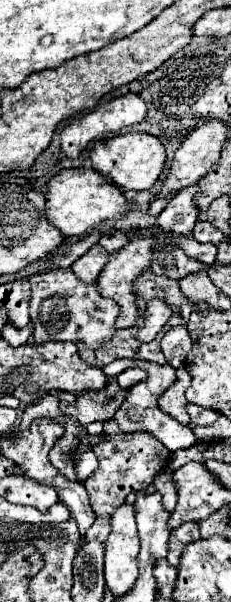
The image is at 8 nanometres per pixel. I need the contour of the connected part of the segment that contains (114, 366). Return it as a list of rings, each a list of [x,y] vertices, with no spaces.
[[[124,358],[110,362],[110,366],[104,366],[104,372],[106,372],[108,376],[118,376],[120,372],[124,372],[126,368],[132,368],[132,366],[136,366],[136,368],[142,368],[143,366],[146,372],[148,372],[148,378],[146,378],[144,382],[136,384],[132,390],[128,390],[128,396],[124,398],[122,408],[116,410],[114,420],[116,420],[116,424],[118,424],[118,428],[120,428],[122,432],[128,432],[128,434],[148,432],[148,434],[152,434],[156,440],[160,440],[160,442],[162,442],[168,450],[172,450],[172,452],[178,450],[178,448],[188,448],[188,446],[192,446],[192,444],[196,442],[192,430],[186,428],[186,426],[182,426],[180,422],[176,422],[172,416],[160,412],[160,408],[158,408],[158,398],[160,398],[160,394],[166,392],[166,390],[176,382],[176,370],[170,368],[170,366],[156,366],[156,364],[152,362]]]

